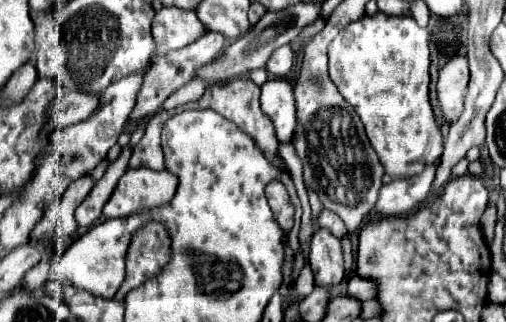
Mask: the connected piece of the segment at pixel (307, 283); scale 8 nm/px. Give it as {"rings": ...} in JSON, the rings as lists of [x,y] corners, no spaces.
{"rings":[[[305,266],[301,270],[301,276],[295,282],[293,292],[289,292],[289,296],[293,296],[293,300],[295,300],[297,296],[307,296],[311,290],[313,290],[313,274],[311,274],[311,268]]]}

